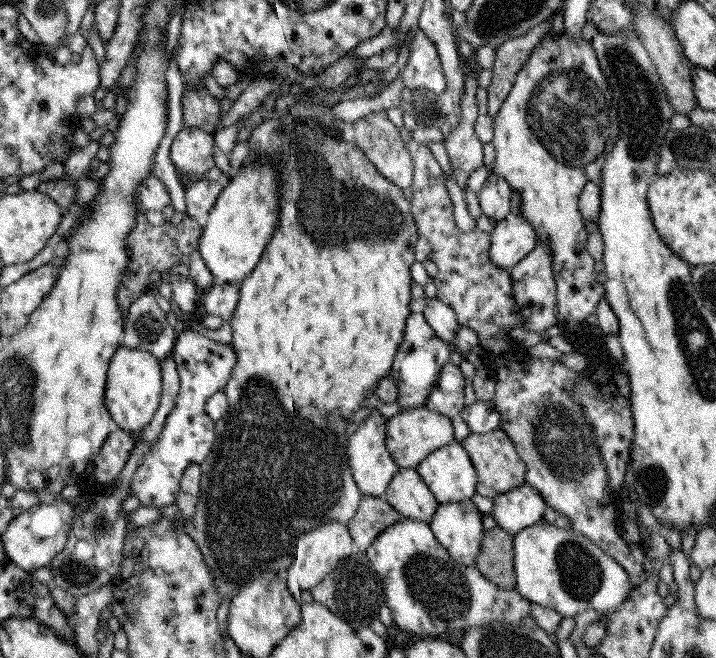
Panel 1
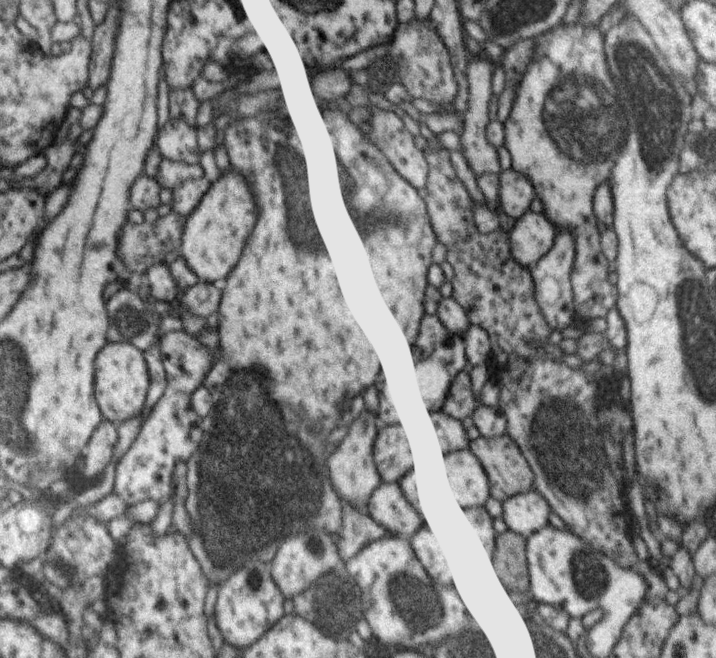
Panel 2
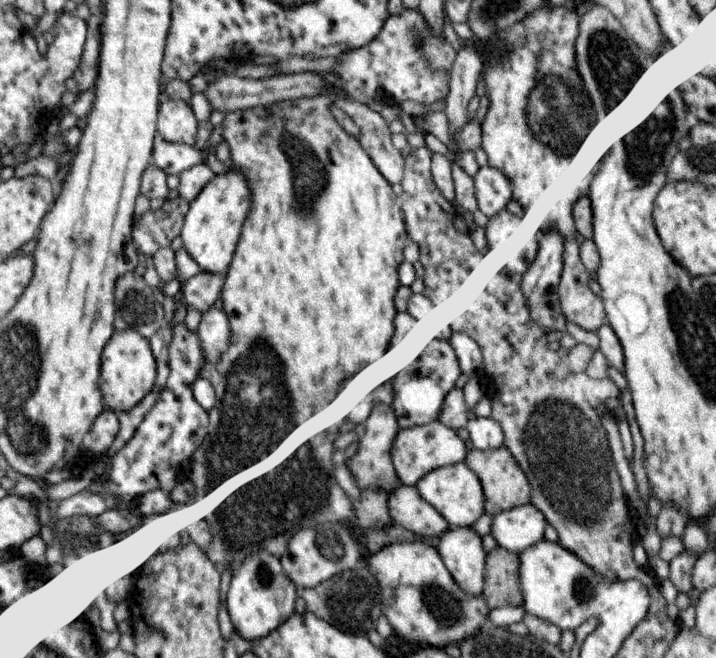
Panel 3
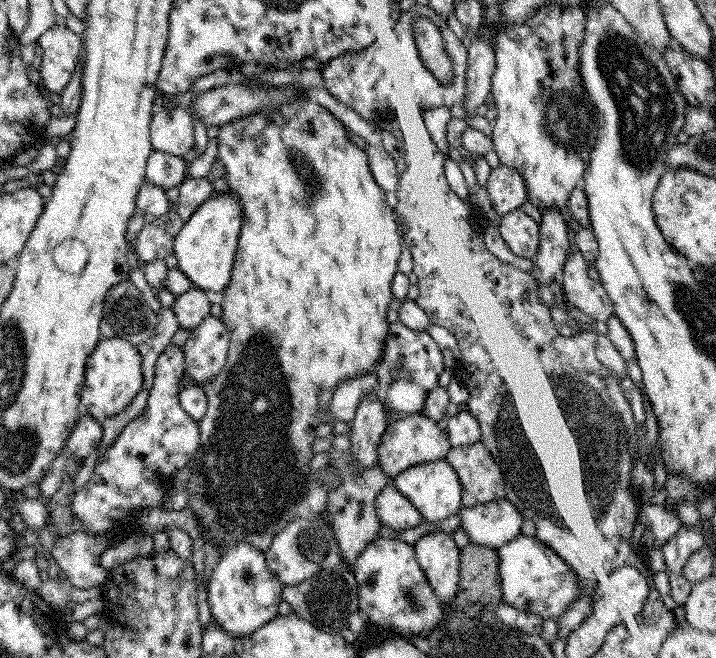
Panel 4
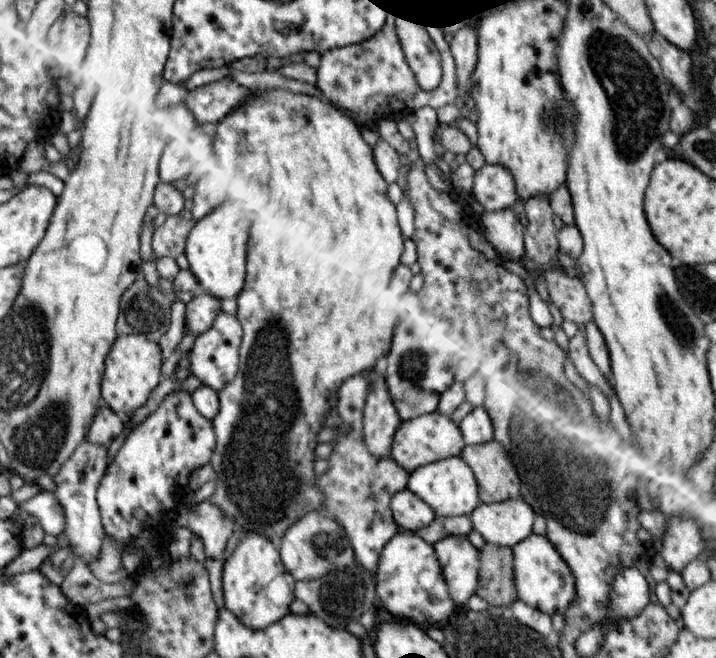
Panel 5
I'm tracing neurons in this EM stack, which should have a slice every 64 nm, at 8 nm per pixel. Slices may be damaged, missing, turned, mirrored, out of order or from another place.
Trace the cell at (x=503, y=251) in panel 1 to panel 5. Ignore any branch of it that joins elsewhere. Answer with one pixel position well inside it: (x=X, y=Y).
(x=503, y=230)

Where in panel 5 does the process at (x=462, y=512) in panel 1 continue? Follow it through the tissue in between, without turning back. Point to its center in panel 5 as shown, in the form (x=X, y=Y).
(x=460, y=559)

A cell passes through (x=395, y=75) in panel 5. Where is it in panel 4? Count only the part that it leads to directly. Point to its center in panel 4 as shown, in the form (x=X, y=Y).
(x=377, y=83)

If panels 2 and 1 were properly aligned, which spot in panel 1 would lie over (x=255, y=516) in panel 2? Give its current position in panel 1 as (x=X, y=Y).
(x=267, y=521)

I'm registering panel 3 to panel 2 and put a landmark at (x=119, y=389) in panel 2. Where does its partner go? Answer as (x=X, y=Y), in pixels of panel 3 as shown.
(x=126, y=382)

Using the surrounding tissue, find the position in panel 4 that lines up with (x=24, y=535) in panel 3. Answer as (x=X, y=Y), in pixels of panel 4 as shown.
(x=15, y=556)

